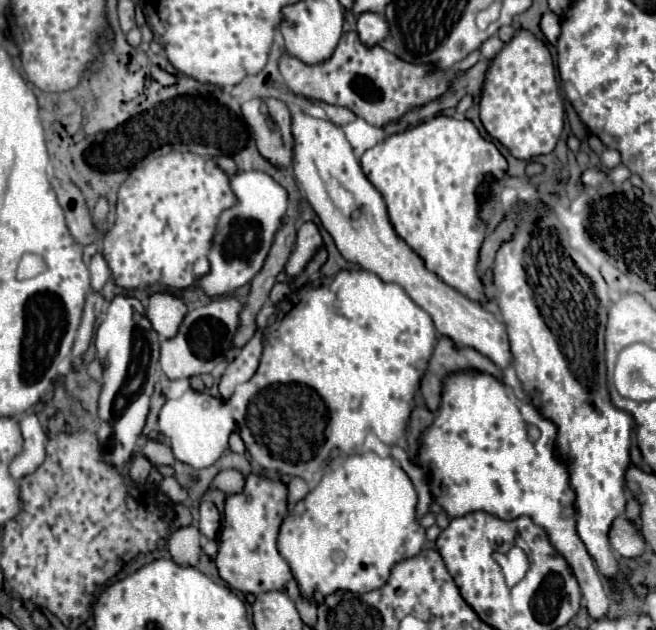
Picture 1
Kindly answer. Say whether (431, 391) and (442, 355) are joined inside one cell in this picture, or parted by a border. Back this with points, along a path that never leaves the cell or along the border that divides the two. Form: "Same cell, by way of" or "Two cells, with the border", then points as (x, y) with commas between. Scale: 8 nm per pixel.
Same cell, by way of (433, 373)

